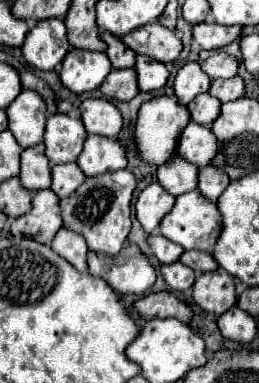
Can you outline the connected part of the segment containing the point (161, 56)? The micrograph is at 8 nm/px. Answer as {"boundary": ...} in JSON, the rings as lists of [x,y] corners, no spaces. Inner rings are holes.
{"boundary":[[[148,23],[144,27],[150,35],[148,35],[148,41],[144,45],[136,43],[132,39],[132,35],[124,35],[122,37],[122,43],[128,45],[128,49],[140,53],[140,55],[148,55],[160,63],[168,63],[168,61],[174,61],[180,51],[182,51],[182,41],[174,35],[174,31],[162,27],[160,23]]]}

